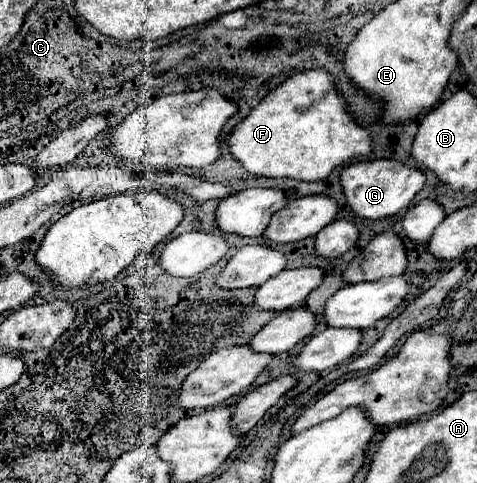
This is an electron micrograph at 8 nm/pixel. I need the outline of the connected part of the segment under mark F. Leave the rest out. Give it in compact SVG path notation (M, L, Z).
M302 71L288 77L280 87L272 89L246 119L242 119L228 135L226 145L230 155L256 177L288 177L296 181L324 181L338 165L350 163L354 157L368 155L372 149L370 135L360 129L346 113L344 101L334 89L334 81L326 71Z

